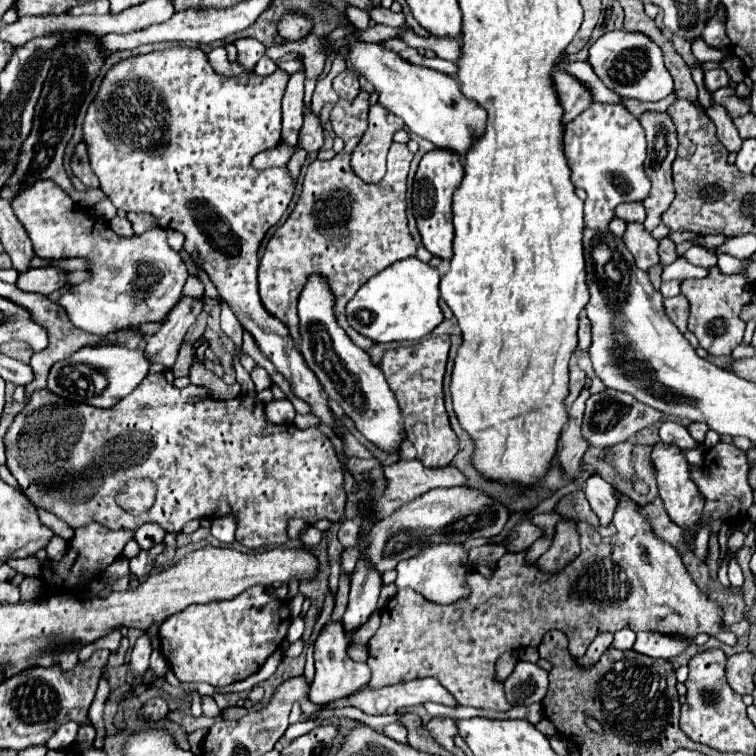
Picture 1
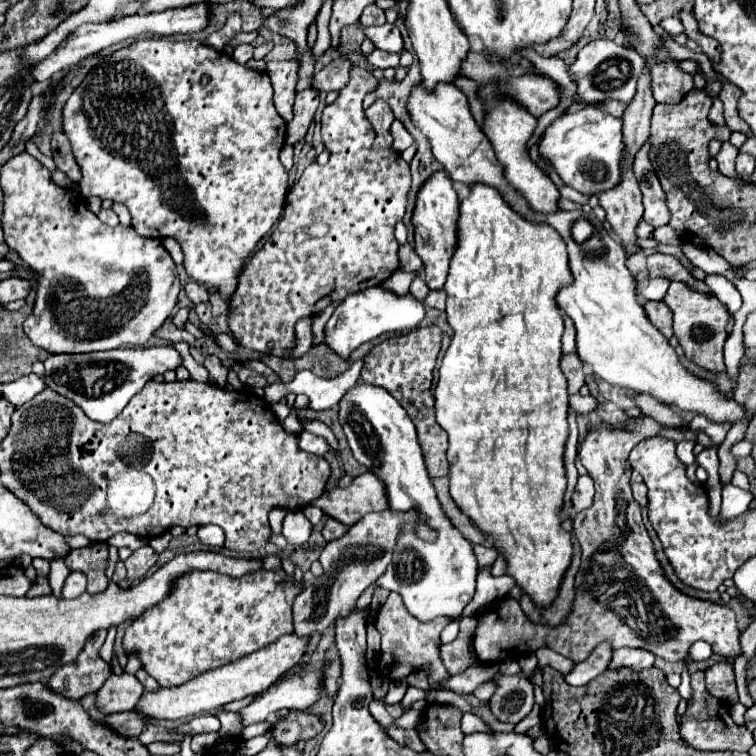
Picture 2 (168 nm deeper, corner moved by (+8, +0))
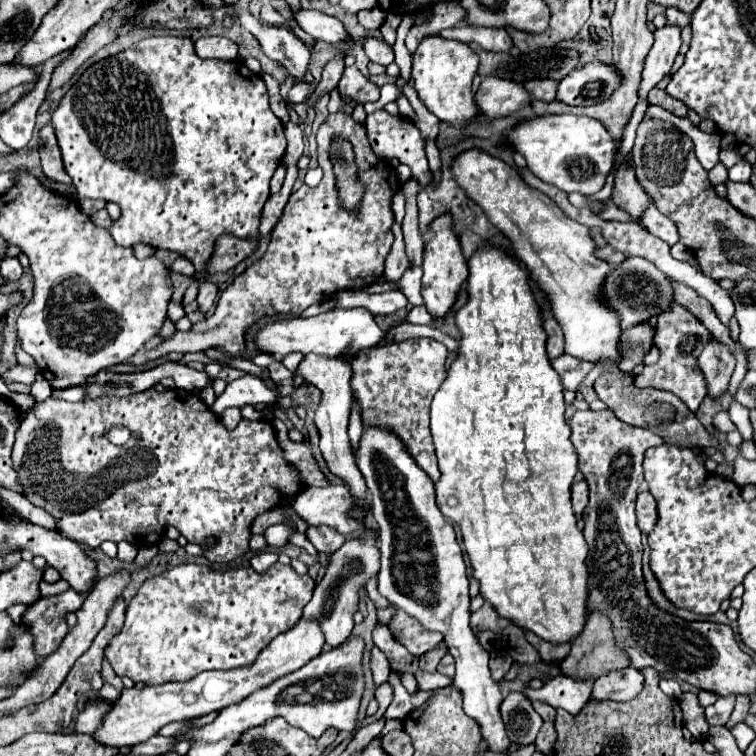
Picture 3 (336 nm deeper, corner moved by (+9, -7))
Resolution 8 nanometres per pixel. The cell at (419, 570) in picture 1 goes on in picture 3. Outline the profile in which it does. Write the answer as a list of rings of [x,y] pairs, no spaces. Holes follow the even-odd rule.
[[[364,426],[354,458],[366,480],[380,534],[382,568],[378,574],[378,592],[424,628],[444,634],[448,652],[456,660],[454,686],[464,692],[464,712],[480,724],[482,738],[486,738],[490,750],[506,750],[510,740],[498,712],[502,694],[490,676],[490,652],[484,650],[470,630],[468,568],[452,524],[436,506],[434,482],[416,464],[402,438],[386,426]]]

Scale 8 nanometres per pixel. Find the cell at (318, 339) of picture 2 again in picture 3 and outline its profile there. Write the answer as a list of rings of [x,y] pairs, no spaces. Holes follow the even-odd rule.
[[[306,354],[296,372],[289,371],[281,362],[277,361],[273,361],[267,370],[275,383],[302,376],[306,382],[312,382],[314,386],[318,386],[322,390],[322,402],[320,402],[320,408],[316,410],[316,426],[320,432],[320,450],[328,462],[330,472],[344,478],[344,482],[350,486],[350,492],[356,500],[356,510],[352,514],[364,518],[368,514],[370,504],[368,504],[366,484],[364,484],[364,478],[360,476],[360,470],[356,468],[352,444],[348,438],[348,418],[350,418],[350,408],[352,408],[352,388],[350,388],[352,370],[348,368],[348,364],[344,364],[344,360],[328,360],[328,356],[316,356],[316,354]]]

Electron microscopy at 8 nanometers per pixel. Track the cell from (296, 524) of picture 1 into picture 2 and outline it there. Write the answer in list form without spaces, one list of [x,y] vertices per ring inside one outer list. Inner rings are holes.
[[[275,508],[272,509],[268,515],[269,525],[271,530],[276,533],[280,534],[282,531],[282,523],[287,514],[286,509]]]

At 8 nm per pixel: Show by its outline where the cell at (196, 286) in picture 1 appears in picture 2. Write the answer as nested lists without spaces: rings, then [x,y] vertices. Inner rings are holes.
[[[189,281],[187,287],[185,287],[185,291],[187,291],[187,297],[189,297],[195,305],[209,301],[209,291],[207,291],[207,287],[205,287],[205,285],[199,285],[197,281]]]

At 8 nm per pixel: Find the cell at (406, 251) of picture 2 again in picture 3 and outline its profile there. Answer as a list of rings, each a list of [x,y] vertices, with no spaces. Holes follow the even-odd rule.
[[[394,224],[394,226],[392,226],[392,232],[394,232],[394,238],[396,238],[396,240],[394,240],[394,246],[392,246],[390,254],[388,254],[384,276],[386,276],[390,282],[398,282],[398,280],[404,276],[404,272],[410,268],[410,262],[408,262],[408,258],[406,258],[406,254],[404,254],[404,238],[402,238],[402,228],[400,228],[400,224]]]

